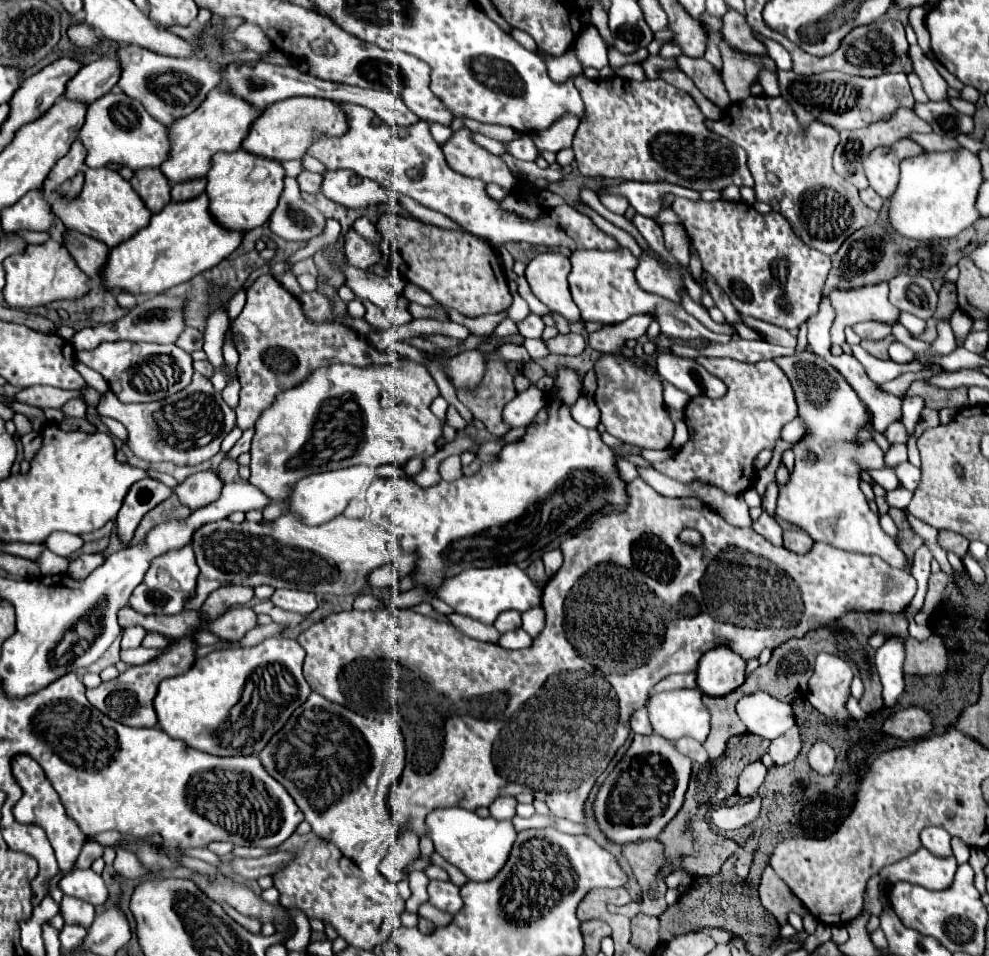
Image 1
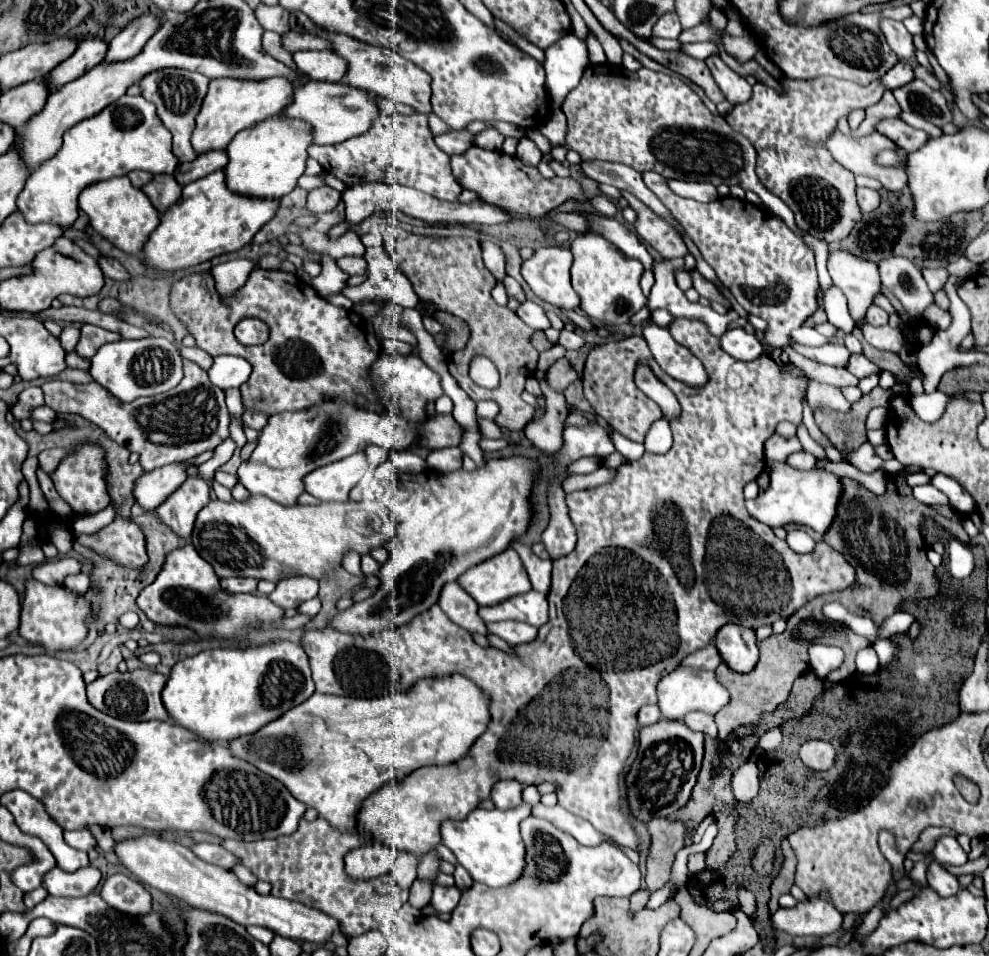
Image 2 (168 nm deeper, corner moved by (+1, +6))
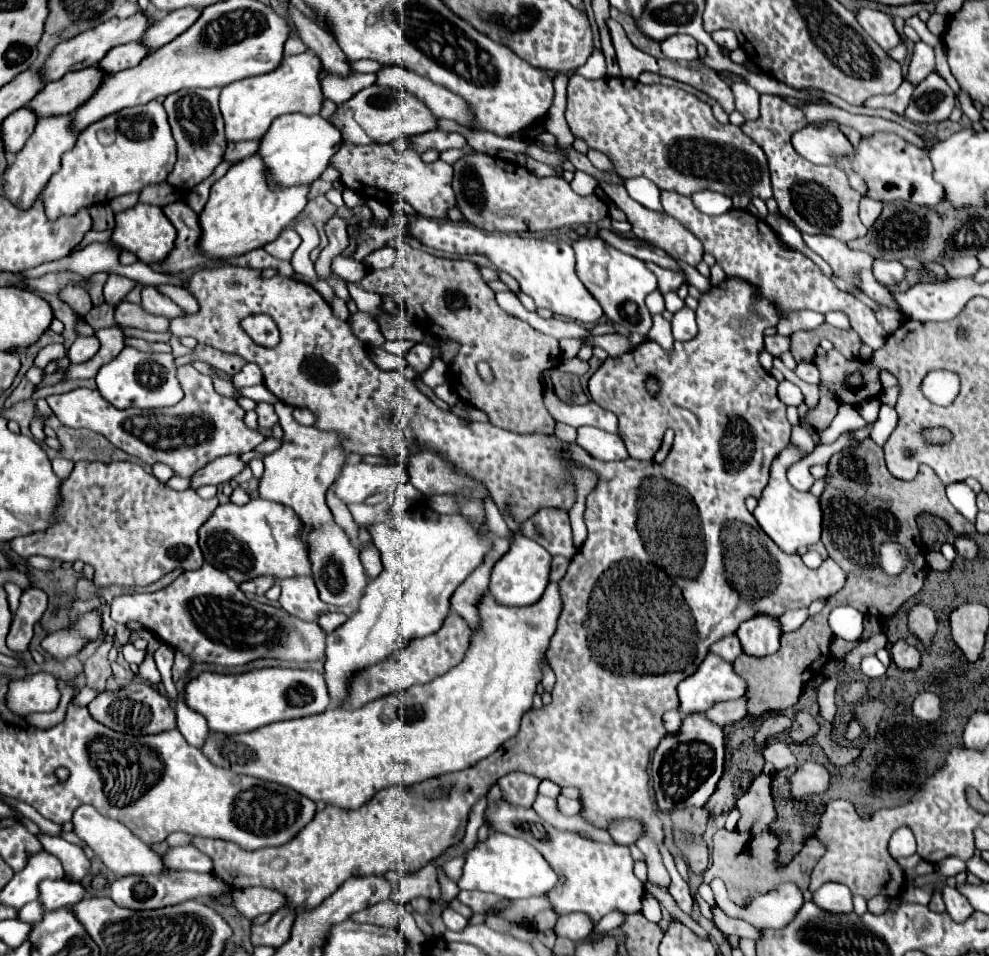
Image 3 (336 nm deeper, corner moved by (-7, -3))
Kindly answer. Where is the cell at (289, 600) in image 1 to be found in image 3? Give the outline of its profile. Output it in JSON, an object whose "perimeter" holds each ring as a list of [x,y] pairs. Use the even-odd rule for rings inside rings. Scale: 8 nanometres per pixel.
{"perimeter":[[[312,576],[286,578],[280,580],[280,586],[280,606],[300,620],[316,620],[320,610],[330,610],[330,606],[320,600]]]}

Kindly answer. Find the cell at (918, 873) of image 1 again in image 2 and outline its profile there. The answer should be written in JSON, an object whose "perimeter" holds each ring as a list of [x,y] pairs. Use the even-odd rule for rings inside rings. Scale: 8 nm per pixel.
{"perimeter":[[[930,863],[928,867],[928,885],[940,895],[940,897],[952,897],[960,891],[960,885],[956,881],[956,875],[948,873],[940,867],[940,863]]]}

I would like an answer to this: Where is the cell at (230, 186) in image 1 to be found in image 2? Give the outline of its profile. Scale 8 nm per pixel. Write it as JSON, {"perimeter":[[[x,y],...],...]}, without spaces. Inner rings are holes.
{"perimeter":[[[286,115],[268,117],[244,131],[240,131],[226,147],[228,165],[226,183],[232,191],[254,197],[274,197],[280,199],[290,193],[298,177],[306,169],[308,147],[312,145],[312,127],[302,119],[290,119]]]}

